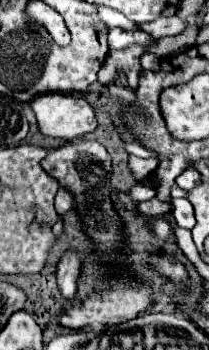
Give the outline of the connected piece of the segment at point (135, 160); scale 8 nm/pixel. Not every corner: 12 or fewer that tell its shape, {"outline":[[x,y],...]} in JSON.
{"outline":[[129,157],[129,169],[139,181],[151,175],[157,159]]}

